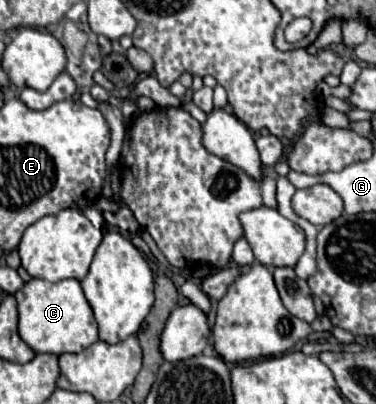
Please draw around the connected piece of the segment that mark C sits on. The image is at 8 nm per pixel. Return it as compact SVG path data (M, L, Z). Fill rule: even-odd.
M31 278L17 294L19 306L19 336L35 350L47 354L65 354L65 352L83 352L99 340L97 322L93 310L83 296L79 280L61 280L47 282L41 278Z

